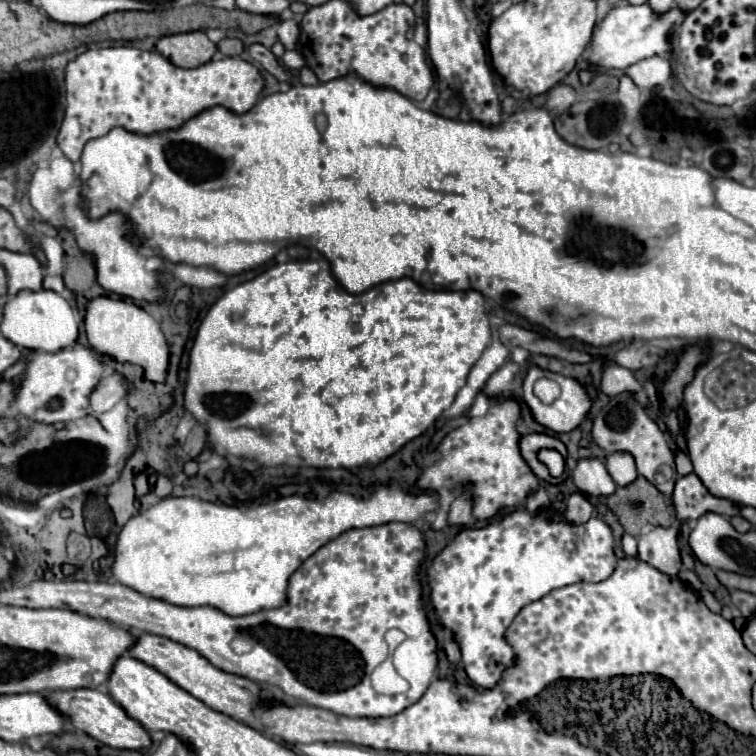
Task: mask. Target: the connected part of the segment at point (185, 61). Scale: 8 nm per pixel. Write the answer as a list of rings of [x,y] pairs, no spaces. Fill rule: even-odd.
[[[204,31],[162,37],[156,43],[156,49],[178,67],[200,67],[218,53],[218,47],[206,37]]]

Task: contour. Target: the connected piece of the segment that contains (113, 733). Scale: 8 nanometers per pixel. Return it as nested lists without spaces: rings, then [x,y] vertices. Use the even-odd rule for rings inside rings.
[[[74,689],[74,691],[58,691],[48,695],[50,705],[54,705],[62,715],[68,717],[68,721],[88,733],[90,737],[98,739],[100,743],[112,747],[112,749],[130,749],[130,751],[140,751],[140,749],[150,749],[152,747],[152,737],[146,731],[142,723],[126,715],[126,711],[110,697],[104,695],[96,689]]]

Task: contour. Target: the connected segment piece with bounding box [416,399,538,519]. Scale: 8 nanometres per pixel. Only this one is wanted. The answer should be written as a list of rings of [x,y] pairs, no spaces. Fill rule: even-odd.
[[[514,399],[492,401],[484,417],[472,417],[464,425],[456,427],[440,445],[442,459],[424,469],[418,479],[420,489],[454,489],[456,483],[472,483],[474,491],[474,517],[490,519],[498,509],[518,505],[538,487],[538,479],[518,449],[516,421],[520,419],[520,407]]]

